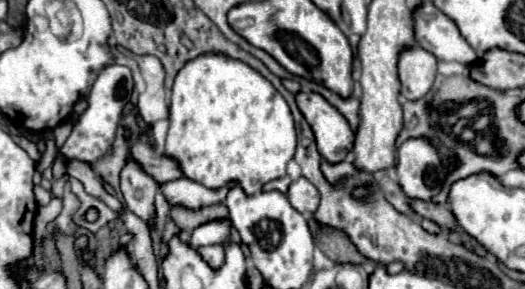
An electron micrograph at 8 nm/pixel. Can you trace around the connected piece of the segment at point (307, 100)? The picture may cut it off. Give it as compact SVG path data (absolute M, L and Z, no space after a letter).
M314 92L296 94L296 102L316 136L320 156L330 164L342 162L354 144L354 132L346 118Z

